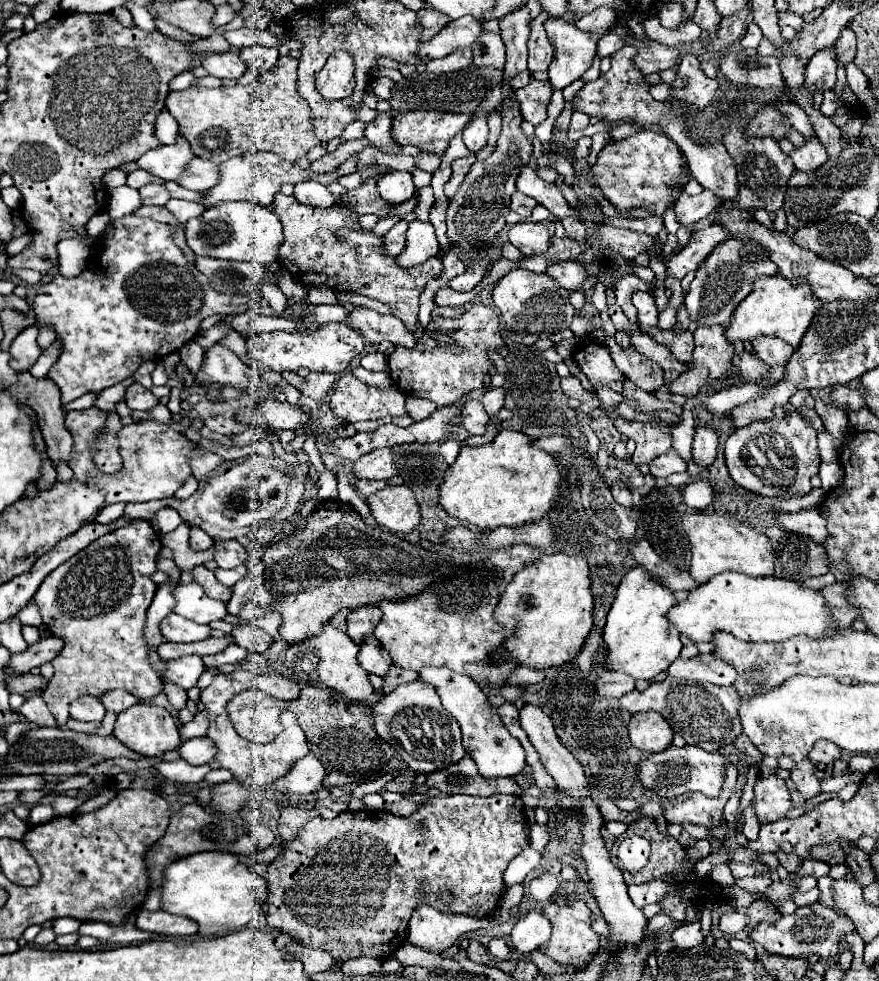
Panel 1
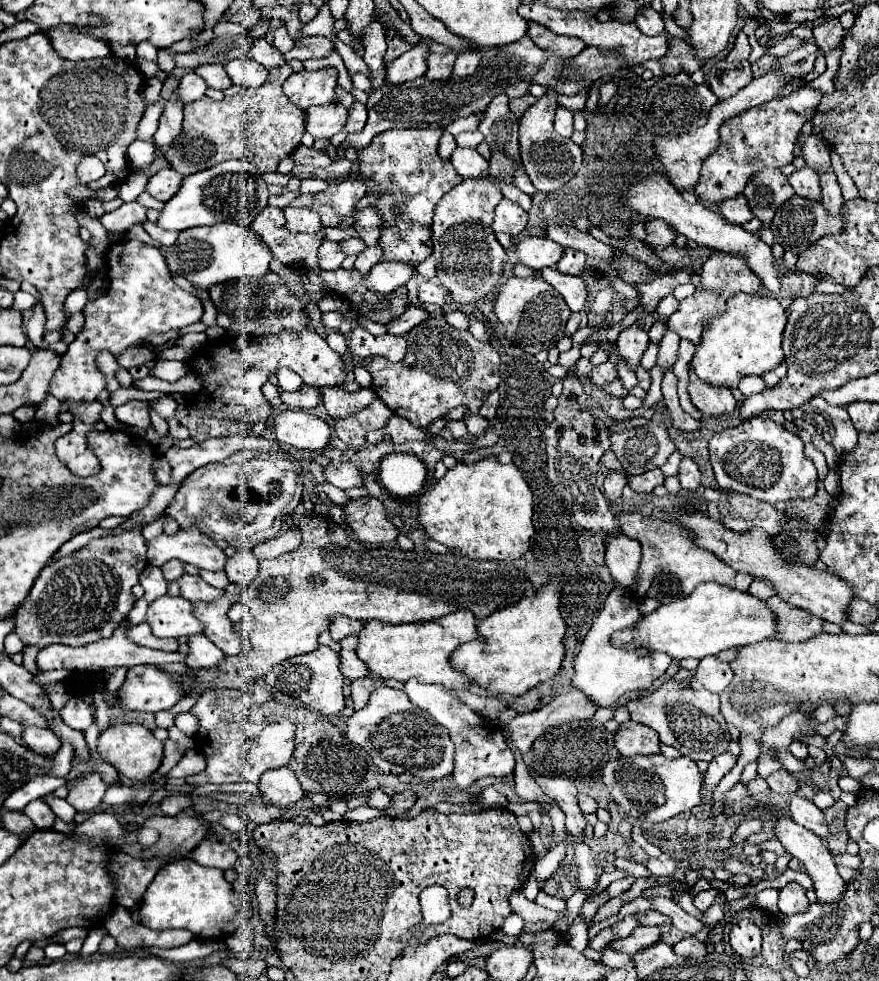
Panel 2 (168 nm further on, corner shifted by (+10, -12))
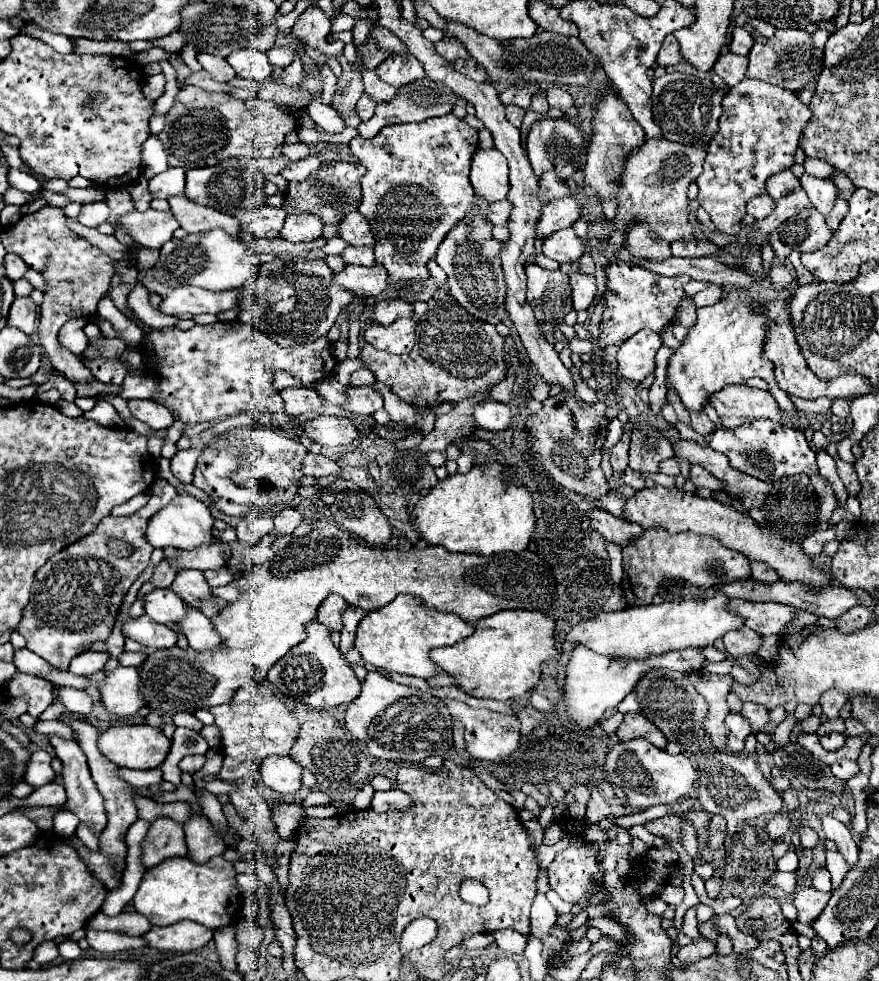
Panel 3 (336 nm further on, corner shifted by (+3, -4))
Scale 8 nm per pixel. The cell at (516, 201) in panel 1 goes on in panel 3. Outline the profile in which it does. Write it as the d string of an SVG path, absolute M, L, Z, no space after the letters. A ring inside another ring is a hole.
M508 199L498 201L498 203L492 203L492 205L490 205L488 219L490 219L494 225L506 225L506 223L510 221L510 211L512 211L512 203L510 203Z

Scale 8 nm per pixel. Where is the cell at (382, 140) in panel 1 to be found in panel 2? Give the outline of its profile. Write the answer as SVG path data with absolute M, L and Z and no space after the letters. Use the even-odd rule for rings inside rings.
M355 101L353 107L349 109L349 117L347 117L345 129L347 131L361 131L363 125L365 125L365 121L367 121L367 109L365 109L363 103Z

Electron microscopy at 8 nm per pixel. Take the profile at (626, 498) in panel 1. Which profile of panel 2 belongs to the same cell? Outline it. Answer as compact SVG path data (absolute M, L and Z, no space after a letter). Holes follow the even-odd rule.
M609 471L603 483L603 491L607 495L607 499L615 501L621 497L621 489L627 485L627 475L623 471Z

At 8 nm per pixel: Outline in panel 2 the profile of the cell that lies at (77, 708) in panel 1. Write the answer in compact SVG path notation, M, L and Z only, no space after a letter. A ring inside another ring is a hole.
M71 697L65 703L65 707L61 709L61 719L65 721L65 725L79 729L79 731L85 731L93 723L93 717L91 717L87 703L79 697Z

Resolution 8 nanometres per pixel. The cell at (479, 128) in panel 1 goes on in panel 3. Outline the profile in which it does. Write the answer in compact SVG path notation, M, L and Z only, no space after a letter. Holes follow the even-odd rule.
M476 149L472 155L470 183L478 197L494 203L506 199L508 193L508 165L504 155L496 149Z

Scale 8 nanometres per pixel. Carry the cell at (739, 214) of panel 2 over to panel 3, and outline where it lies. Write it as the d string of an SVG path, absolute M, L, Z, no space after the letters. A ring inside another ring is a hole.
M756 195L746 203L746 213L752 215L754 219L764 219L772 213L774 201L768 195Z

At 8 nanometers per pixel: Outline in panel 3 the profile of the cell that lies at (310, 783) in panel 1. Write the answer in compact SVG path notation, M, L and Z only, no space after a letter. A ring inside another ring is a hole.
M268 757L260 765L260 775L264 785L280 795L296 793L302 787L302 767L292 757Z

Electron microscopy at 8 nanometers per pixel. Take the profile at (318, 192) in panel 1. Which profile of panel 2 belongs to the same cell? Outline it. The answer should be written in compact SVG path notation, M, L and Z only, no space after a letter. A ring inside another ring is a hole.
M285 209L285 227L293 233L317 233L321 231L321 219L309 209Z

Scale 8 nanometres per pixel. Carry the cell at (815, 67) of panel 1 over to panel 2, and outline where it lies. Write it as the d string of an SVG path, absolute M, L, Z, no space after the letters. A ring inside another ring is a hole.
M799 87L789 97L775 97L765 105L757 105L741 113L741 117L731 117L721 125L719 145L709 155L709 159L701 167L699 183L695 185L697 197L707 205L719 205L729 197L737 197L743 193L745 185L765 167L785 167L793 161L795 139L801 133L803 123L813 117L817 103L821 101L821 93L815 89Z

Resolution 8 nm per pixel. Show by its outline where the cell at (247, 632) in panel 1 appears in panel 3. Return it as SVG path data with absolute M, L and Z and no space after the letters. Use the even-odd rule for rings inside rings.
M182 569L176 575L176 581L170 585L172 591L176 591L190 607L202 611L208 619L214 619L222 613L222 605L210 601L212 597L212 589L206 583L202 571L194 571L194 569Z

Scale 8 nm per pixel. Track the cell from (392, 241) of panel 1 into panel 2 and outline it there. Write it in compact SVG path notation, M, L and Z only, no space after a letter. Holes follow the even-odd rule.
M375 245L375 247L365 247L365 249L357 255L357 261L355 261L353 267L355 267L361 275L367 275L369 269L371 269L375 263L381 261L381 255L383 255L383 251L381 251L379 245Z

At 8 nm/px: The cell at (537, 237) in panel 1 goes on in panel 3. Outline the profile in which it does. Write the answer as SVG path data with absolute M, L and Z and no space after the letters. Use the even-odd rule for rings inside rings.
M560 229L542 241L542 255L558 261L558 263L572 263L578 261L584 253L582 239L576 237L574 229Z

